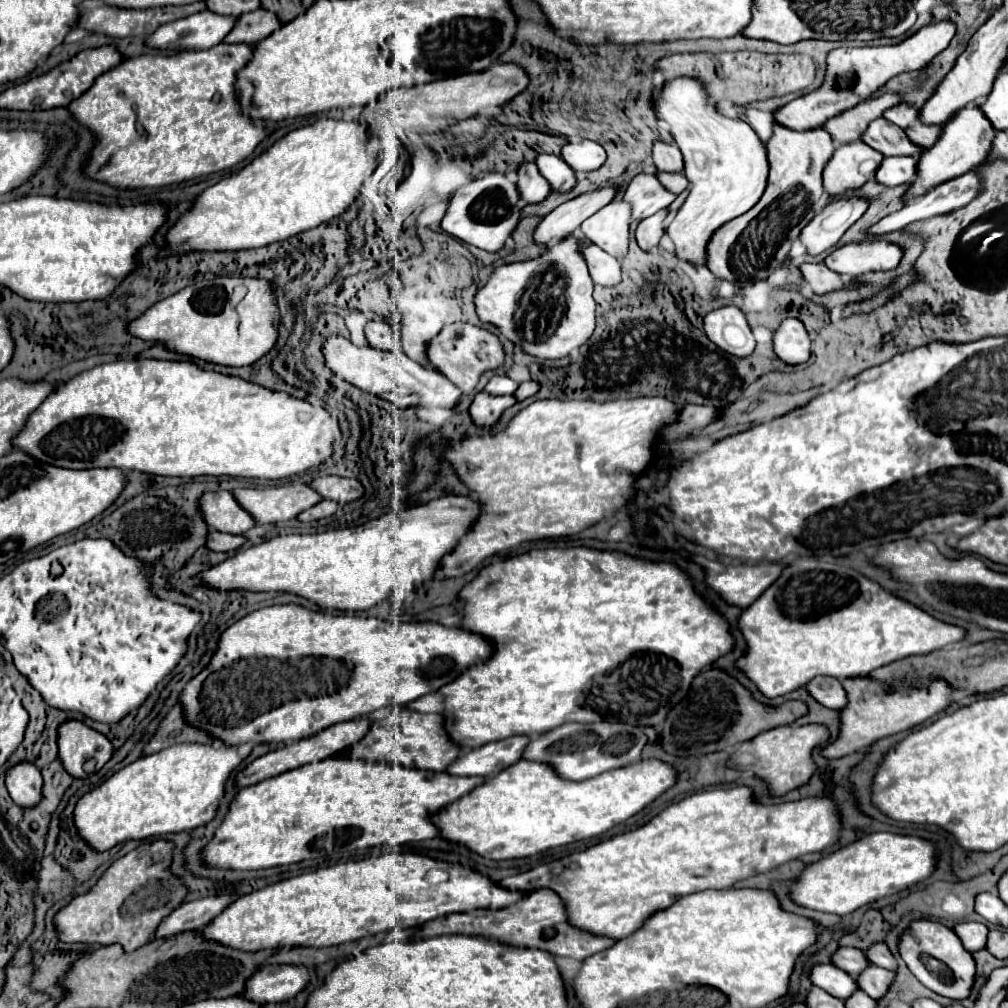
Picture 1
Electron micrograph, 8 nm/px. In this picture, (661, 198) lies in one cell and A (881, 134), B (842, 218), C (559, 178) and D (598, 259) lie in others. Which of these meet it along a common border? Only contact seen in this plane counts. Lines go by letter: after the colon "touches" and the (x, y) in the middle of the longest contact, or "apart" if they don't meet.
A: apart
B: apart
C: apart
D: apart

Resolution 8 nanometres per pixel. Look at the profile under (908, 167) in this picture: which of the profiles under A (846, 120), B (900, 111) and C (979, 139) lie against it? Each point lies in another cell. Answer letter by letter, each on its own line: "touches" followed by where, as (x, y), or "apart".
A: apart
B: apart
C: touches (916, 170)

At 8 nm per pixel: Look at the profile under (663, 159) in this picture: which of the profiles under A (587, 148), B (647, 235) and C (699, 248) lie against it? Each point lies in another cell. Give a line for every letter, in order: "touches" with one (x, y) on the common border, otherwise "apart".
A: apart
B: apart
C: touches (681, 154)

